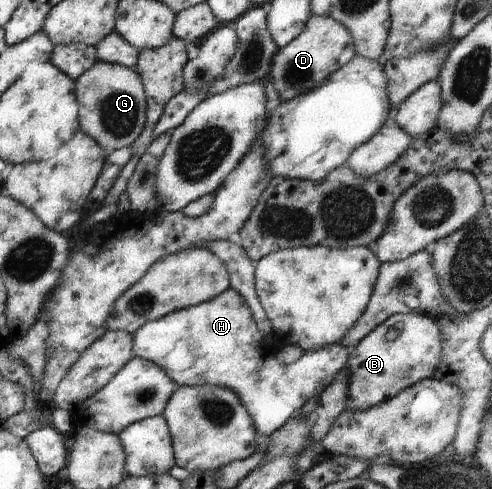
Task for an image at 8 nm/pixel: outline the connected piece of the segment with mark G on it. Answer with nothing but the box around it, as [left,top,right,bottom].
[75,60,147,154]

